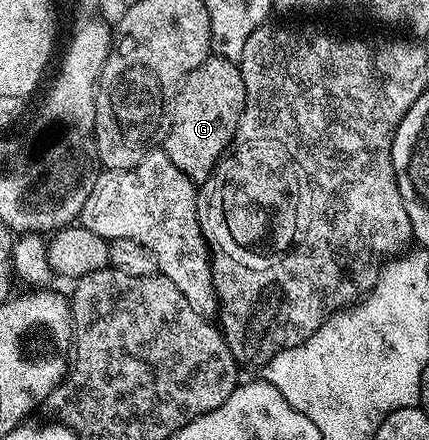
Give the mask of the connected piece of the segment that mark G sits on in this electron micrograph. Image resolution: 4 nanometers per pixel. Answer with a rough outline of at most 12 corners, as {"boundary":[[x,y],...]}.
{"boundary":[[211,55],[181,82],[163,151],[194,183],[232,146],[240,64]]}

